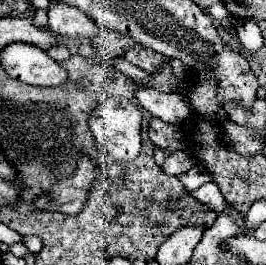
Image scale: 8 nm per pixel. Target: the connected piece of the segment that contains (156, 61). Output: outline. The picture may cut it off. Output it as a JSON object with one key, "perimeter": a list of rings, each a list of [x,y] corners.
{"perimeter":[[[135,44],[129,50],[125,50],[125,58],[131,64],[135,64],[135,66],[151,72],[151,74],[153,74],[153,70],[157,70],[157,66],[161,66],[161,62],[169,62],[169,58],[165,58],[165,56],[149,50],[149,48],[141,46],[141,44]]]}

